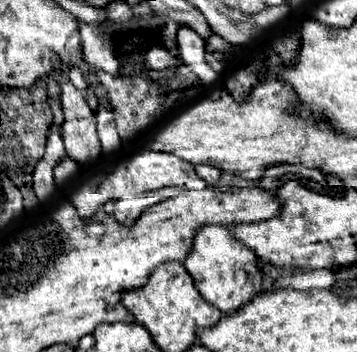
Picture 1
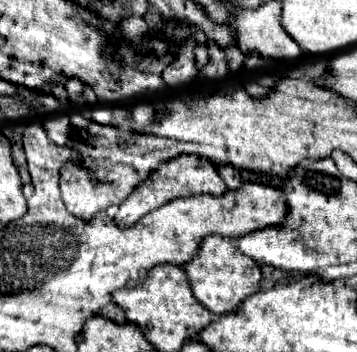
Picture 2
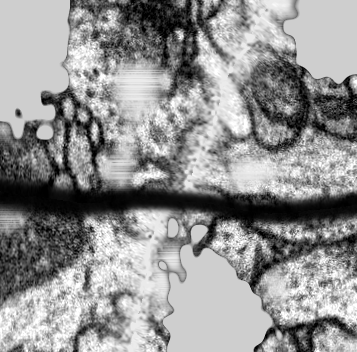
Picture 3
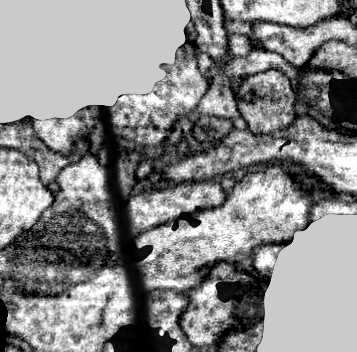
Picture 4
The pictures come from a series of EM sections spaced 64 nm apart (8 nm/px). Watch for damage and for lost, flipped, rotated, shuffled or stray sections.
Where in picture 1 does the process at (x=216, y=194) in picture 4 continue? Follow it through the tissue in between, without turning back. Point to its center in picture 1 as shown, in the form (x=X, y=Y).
(x=145, y=171)

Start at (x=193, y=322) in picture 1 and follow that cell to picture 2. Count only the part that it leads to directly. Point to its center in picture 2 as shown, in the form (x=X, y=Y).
(x=166, y=310)

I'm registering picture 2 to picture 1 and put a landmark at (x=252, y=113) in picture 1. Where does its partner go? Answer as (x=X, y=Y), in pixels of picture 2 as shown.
(x=267, y=102)

